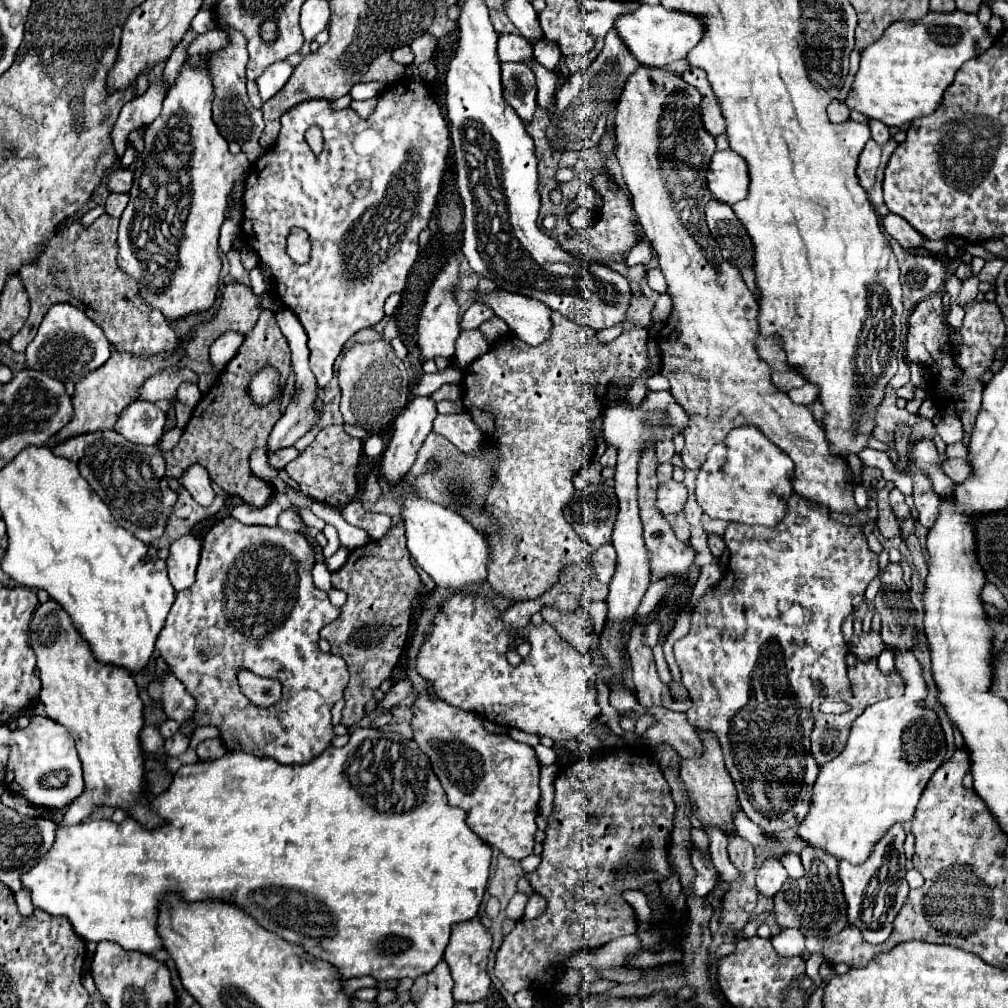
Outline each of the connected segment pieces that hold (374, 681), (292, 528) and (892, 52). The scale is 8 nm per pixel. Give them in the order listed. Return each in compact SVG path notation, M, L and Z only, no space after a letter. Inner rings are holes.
M402 522L390 530L390 536L374 540L370 546L354 548L346 564L332 572L332 586L346 592L348 598L340 608L340 616L324 626L320 636L328 640L332 652L348 664L350 682L344 692L346 706L340 724L354 726L362 720L364 704L372 698L372 690L390 678L406 644L408 620L414 614L414 596L424 594L420 576L410 562Z
M284 510L278 518L278 526L282 530L288 530L288 532L300 532L302 528L302 520L298 518L298 514L294 510Z
M954 10L950 14L930 12L920 20L900 20L886 28L880 40L866 46L860 54L860 66L852 82L852 92L844 100L850 110L864 114L866 118L874 118L884 122L886 126L902 126L912 122L918 116L926 116L938 108L942 102L942 92L954 82L960 66L980 54L984 54L994 44L994 38L988 34L986 26L978 22L976 14L966 14Z

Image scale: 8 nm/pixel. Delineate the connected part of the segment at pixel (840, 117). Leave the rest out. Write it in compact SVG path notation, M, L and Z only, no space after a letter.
M834 100L828 106L828 118L832 122L844 122L844 120L848 120L848 114L850 114L850 110L848 108L842 108L842 100Z

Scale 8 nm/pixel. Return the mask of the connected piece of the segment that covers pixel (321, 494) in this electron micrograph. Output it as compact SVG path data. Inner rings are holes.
M328 426L322 428L314 442L286 466L286 472L298 484L300 492L304 492L308 498L332 508L338 508L338 504L346 506L358 492L356 464L360 460L360 452L362 452L360 440L350 438L342 426Z

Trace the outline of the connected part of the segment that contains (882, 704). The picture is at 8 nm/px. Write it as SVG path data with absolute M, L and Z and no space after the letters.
M894 650L894 660L896 660L896 670L904 678L904 695L894 701L886 699L877 702L866 708L866 712L862 712L862 716L854 720L850 740L842 756L822 766L818 780L814 784L814 794L810 796L810 812L798 826L798 836L806 844L810 844L812 848L824 850L836 860L848 860L850 864L862 864L872 854L874 844L894 824L898 822L904 824L914 816L922 790L926 788L928 780L938 770L938 766L944 762L944 756L946 756L944 732L938 724L936 714L926 710L924 706L918 706L918 700L926 698L928 694L918 660L912 656L912 652L904 652L904 650Z

